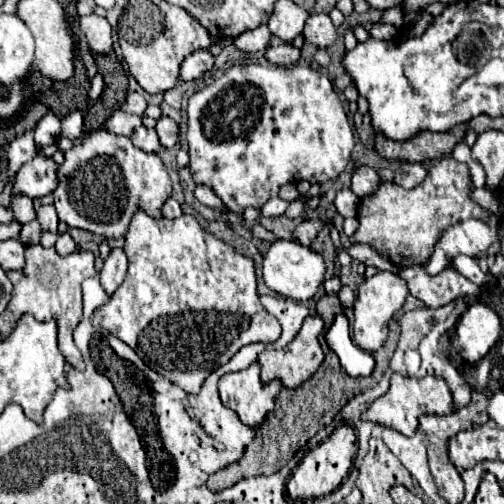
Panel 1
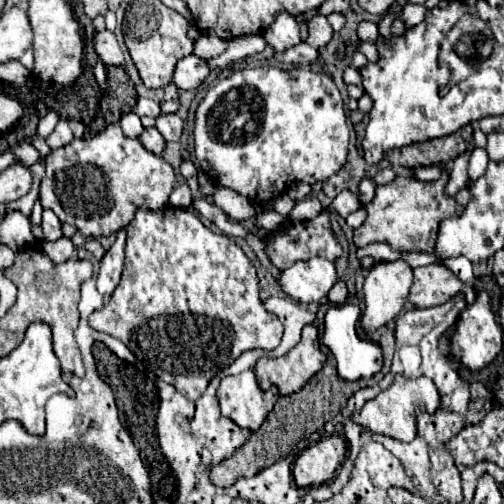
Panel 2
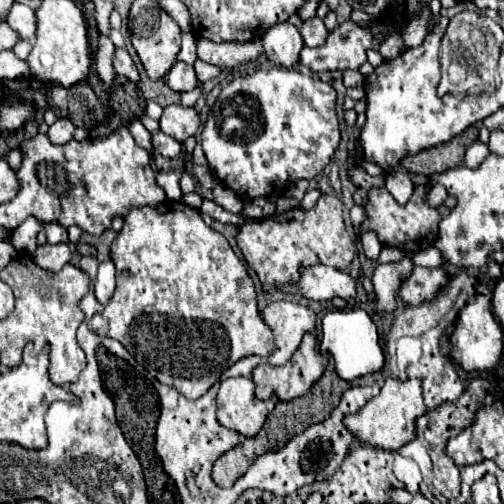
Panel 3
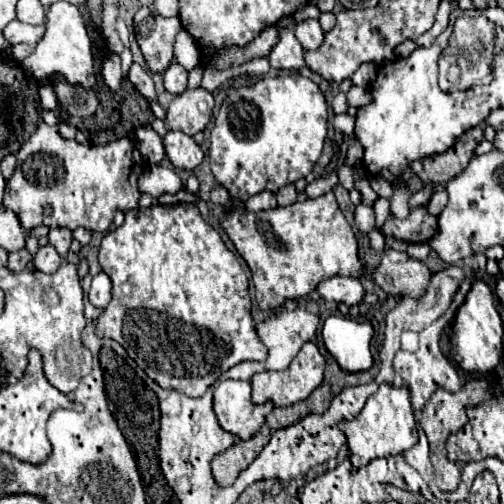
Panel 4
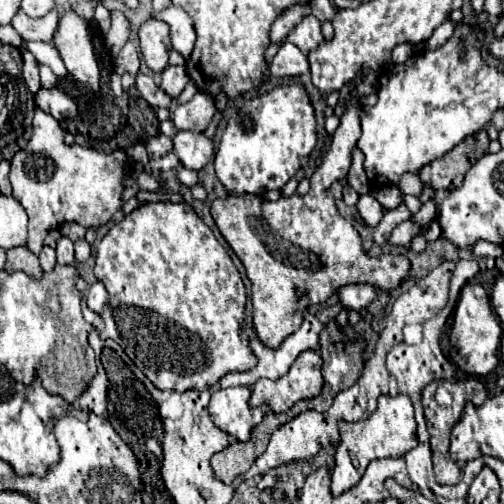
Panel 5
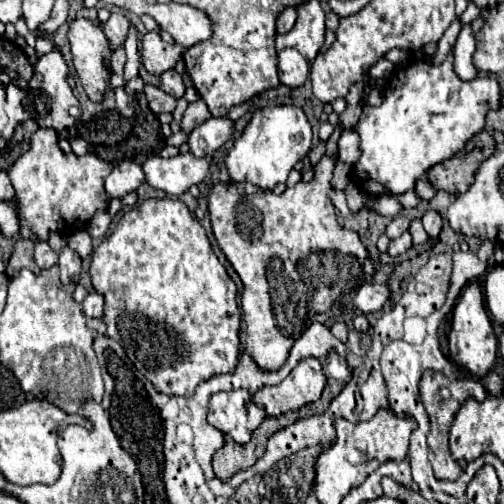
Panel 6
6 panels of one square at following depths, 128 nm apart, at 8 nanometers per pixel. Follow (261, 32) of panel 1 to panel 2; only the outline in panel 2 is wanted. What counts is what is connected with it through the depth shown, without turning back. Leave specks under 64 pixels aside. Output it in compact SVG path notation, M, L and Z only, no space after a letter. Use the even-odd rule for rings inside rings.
M242 36L240 40L230 40L226 52L222 52L220 56L216 58L210 58L206 60L208 62L208 68L214 70L214 68L226 68L228 64L236 62L236 60L242 60L246 56L252 56L256 52L262 52L266 48L266 42L262 36Z

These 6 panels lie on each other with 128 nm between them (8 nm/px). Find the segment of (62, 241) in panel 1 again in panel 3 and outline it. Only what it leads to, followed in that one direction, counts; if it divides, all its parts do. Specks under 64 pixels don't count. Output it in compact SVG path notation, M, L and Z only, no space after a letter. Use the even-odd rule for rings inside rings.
M44 244L36 248L32 258L40 268L50 272L60 272L60 268L70 260L70 248L68 244L56 244L56 246Z

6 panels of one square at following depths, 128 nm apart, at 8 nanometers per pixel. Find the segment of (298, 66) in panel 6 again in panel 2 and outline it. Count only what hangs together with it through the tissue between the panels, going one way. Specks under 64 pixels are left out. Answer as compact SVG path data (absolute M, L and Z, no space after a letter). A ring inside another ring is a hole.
M282 12L276 16L274 24L264 32L264 40L274 52L286 52L288 48L300 44L300 28L294 20L294 16Z

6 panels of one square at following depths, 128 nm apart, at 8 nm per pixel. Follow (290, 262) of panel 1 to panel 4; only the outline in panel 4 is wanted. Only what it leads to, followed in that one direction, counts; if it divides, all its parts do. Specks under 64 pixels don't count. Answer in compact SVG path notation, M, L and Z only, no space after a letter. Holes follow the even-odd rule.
M332 276L318 284L316 288L322 298L342 302L346 306L356 306L364 298L364 288L358 278L344 278L344 276Z

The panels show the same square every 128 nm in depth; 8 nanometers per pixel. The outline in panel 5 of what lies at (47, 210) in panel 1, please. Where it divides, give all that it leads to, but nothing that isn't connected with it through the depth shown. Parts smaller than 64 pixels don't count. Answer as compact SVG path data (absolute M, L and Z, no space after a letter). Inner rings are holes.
M62 236L62 238L58 240L56 256L58 256L58 264L62 264L62 266L76 262L76 258L74 258L74 246L72 246L72 240L70 240L70 238Z

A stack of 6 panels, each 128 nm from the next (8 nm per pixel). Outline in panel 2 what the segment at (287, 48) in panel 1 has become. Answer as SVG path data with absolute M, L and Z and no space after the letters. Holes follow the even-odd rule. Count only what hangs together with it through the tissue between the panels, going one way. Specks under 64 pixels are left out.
M300 42L298 46L292 46L288 48L284 54L274 54L280 62L286 62L286 64L316 64L318 62L318 50L312 48L310 44L306 42Z

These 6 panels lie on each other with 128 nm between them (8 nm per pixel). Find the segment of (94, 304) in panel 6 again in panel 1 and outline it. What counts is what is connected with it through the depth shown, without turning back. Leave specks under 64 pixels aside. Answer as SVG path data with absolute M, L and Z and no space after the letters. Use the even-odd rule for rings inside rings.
M112 248L110 256L104 260L104 266L100 270L100 284L106 290L106 294L114 294L114 290L122 284L126 276L126 254L122 248Z

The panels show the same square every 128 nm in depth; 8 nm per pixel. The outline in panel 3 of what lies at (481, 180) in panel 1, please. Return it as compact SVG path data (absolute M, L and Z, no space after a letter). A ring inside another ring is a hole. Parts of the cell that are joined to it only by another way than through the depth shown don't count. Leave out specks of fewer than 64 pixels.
M480 140L478 142L474 142L468 150L466 150L466 158L464 158L464 166L468 166L468 168L476 168L486 156L488 156L488 146L486 144L482 144Z

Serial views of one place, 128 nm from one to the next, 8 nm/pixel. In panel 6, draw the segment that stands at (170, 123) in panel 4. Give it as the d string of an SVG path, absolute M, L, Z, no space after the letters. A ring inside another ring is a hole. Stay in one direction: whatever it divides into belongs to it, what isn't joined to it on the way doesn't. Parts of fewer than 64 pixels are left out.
M196 100L192 104L188 104L186 112L184 112L184 118L182 118L182 130L190 132L194 130L198 124L206 122L212 114L208 112L208 106L204 104L204 100Z

